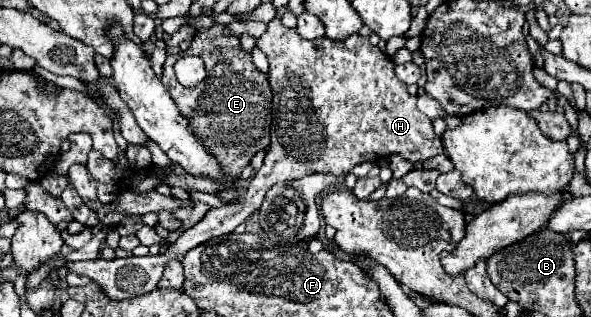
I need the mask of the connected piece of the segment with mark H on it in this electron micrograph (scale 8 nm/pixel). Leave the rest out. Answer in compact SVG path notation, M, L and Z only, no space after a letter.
M275 16L269 24L265 34L257 40L257 48L265 52L269 60L269 72L267 80L273 92L273 122L271 122L271 144L267 148L265 162L261 170L255 174L255 178L249 184L249 190L243 198L243 206L221 206L211 208L207 216L197 222L191 230L183 232L175 244L167 248L167 252L157 256L129 256L129 258L115 258L115 260L89 260L89 262L69 262L65 268L79 276L89 276L93 282L101 286L103 292L111 300L125 300L135 298L141 294L149 294L157 288L157 282L163 276L167 260L181 258L185 252L189 252L193 246L199 246L215 236L223 236L227 232L233 232L241 222L245 222L247 216L251 216L263 202L265 192L275 182L289 182L303 178L305 174L313 172L331 172L331 174L343 174L351 170L353 166L361 162L377 162L379 158L401 154L409 162L423 162L431 156L437 156L443 152L441 140L433 132L433 122L421 114L415 106L417 96L411 96L407 92L407 86L395 76L395 64L389 60L387 54L383 54L377 46L369 44L369 38L363 38L359 34L353 34L345 40L331 40L327 36L315 38L315 40L303 40L293 28L287 28L281 24L279 16Z

